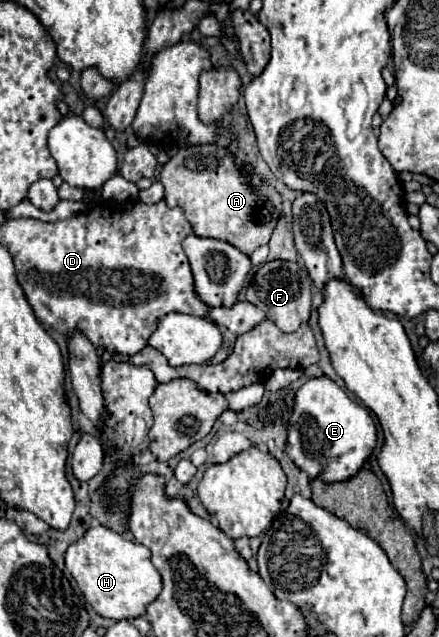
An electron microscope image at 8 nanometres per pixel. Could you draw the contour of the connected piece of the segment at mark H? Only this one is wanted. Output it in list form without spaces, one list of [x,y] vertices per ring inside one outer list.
[[[103,525],[89,529],[67,549],[65,565],[93,611],[113,621],[145,615],[147,605],[157,599],[163,585],[159,571],[151,563],[151,551]]]

